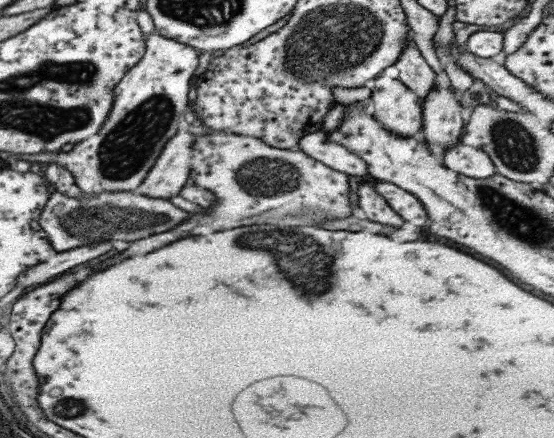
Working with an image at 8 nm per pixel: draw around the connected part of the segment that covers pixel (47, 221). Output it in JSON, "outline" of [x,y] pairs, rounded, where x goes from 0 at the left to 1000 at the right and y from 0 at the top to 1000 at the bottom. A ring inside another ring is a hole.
{"outline":[[[96,434],[72,495],[70,514],[85,530],[99,573],[116,575],[184,550],[199,550],[213,564],[224,564],[258,546],[258,537],[240,537],[240,523],[262,527],[265,537],[294,532],[334,505],[341,486],[327,482],[323,473],[312,473],[307,454],[251,445],[244,436],[150,443],[148,452],[139,454]],[[200,514],[204,523],[197,523]]]}

